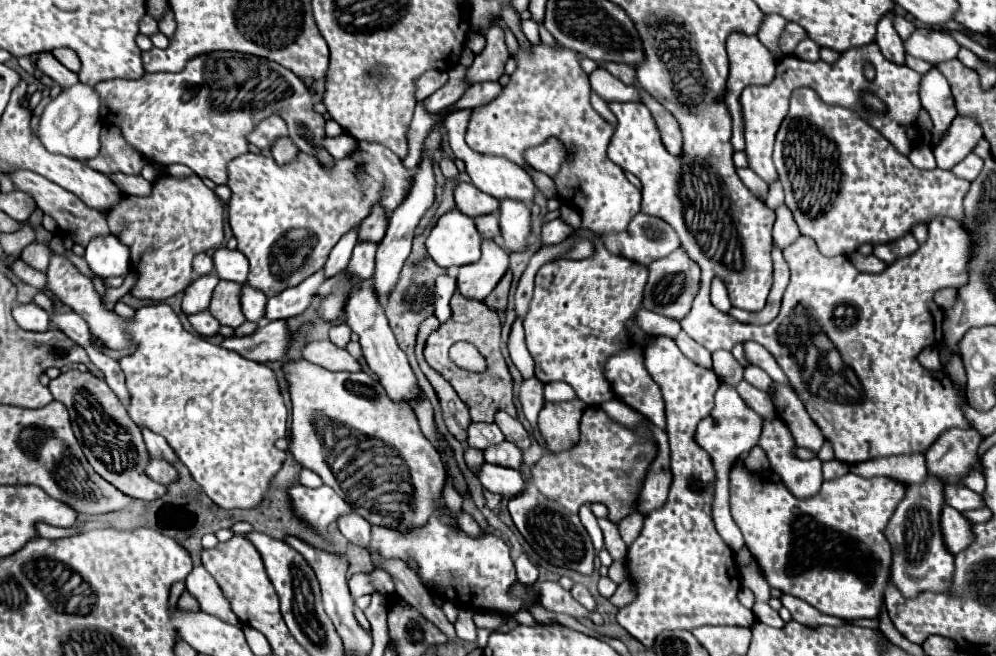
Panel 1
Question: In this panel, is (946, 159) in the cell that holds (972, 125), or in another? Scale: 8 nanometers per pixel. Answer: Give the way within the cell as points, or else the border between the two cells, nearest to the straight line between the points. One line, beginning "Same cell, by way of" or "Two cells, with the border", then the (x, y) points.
Same cell, by way of (964, 142)

